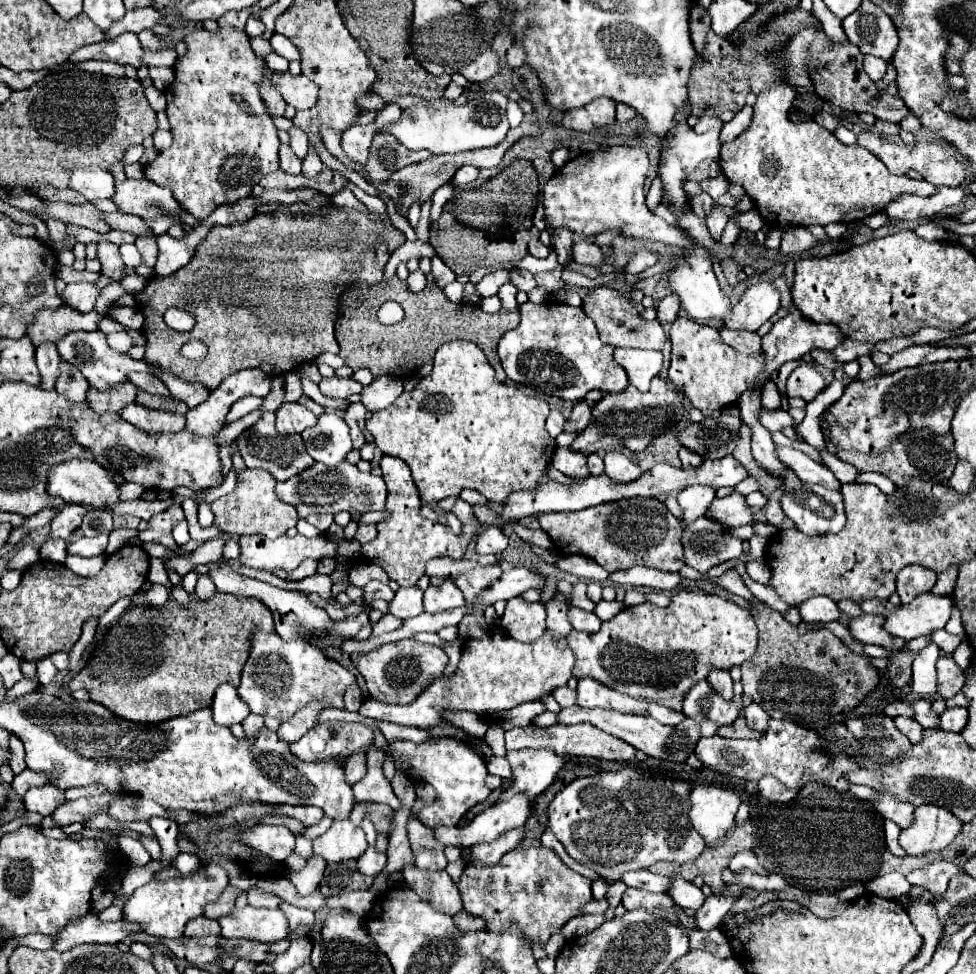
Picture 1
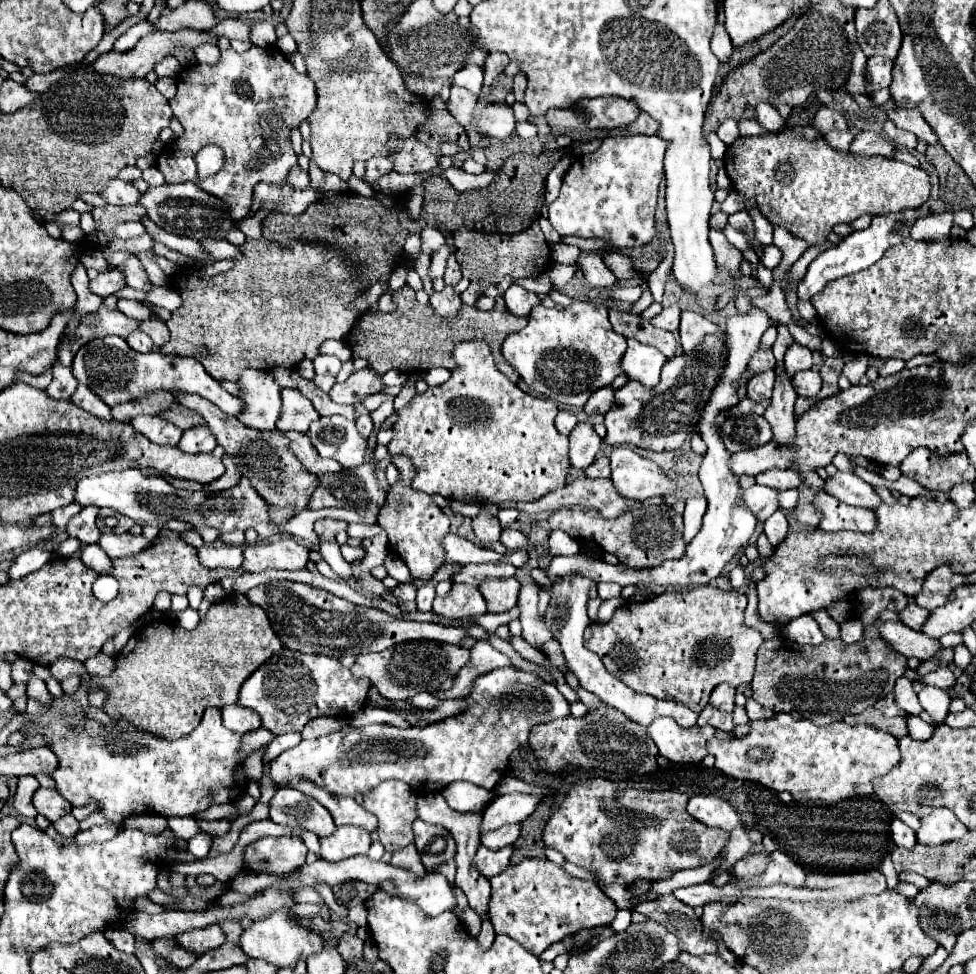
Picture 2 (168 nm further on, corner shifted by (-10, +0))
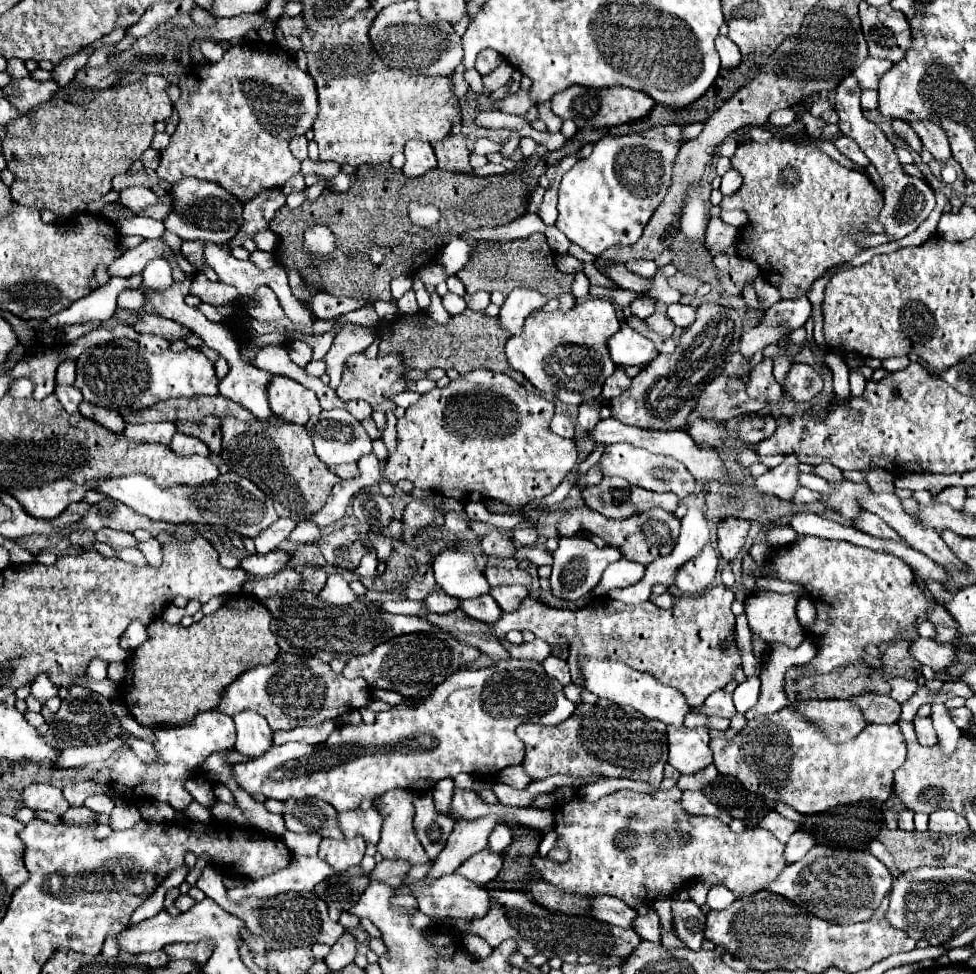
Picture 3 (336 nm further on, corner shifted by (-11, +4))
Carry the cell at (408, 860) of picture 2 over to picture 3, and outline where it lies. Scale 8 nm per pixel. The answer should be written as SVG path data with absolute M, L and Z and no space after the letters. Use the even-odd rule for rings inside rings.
M383 860L375 866L375 870L369 874L371 882L383 882L391 888L397 888L403 884L403 876L409 870L409 862L403 860Z

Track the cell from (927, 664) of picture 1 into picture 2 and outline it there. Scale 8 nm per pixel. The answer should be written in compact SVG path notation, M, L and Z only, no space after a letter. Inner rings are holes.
M924 684L924 688L918 692L918 700L922 704L922 708L936 718L940 724L946 720L948 716L948 704L950 704L950 696L946 690L932 686L932 684Z

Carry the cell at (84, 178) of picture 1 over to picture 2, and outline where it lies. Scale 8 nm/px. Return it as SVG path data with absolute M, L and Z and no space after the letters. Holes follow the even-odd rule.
M112 178L110 182L106 182L104 190L100 192L100 196L114 206L126 206L126 204L136 204L140 198L140 192L130 184L124 182L120 178Z

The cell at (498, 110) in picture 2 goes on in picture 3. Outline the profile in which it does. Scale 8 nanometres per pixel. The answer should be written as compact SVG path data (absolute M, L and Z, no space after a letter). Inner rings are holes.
M517 90L515 94L509 94L501 104L499 110L507 112L507 114L517 114L517 116L525 116L535 102L531 102L531 94L529 90Z

